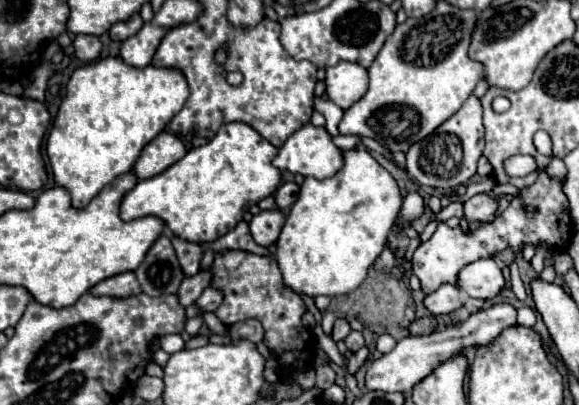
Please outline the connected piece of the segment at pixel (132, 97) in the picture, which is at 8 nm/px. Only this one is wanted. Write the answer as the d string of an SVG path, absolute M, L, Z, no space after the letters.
M119 56L99 58L91 64L77 68L67 84L67 96L57 112L53 128L47 140L47 156L55 174L55 182L69 188L73 206L87 206L109 182L129 172L139 158L143 146L151 142L183 108L187 102L187 80L177 68L135 68L125 64Z

